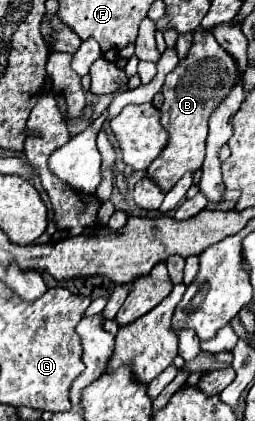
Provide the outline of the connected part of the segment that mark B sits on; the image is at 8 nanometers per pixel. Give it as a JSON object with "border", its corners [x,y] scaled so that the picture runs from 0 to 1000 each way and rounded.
{"border":[[[765,71],[757,109],[733,124],[733,138],[694,152],[694,162],[655,176],[631,223],[647,242],[631,252],[631,299],[655,309],[663,333],[639,361],[584,390],[576,423],[592,423],[639,456],[663,456],[710,418],[765,409],[804,375],[804,333],[812,333],[812,285],[843,261],[843,247],[875,238],[875,223],[906,214],[929,190],[929,157],[827,76]]]}

